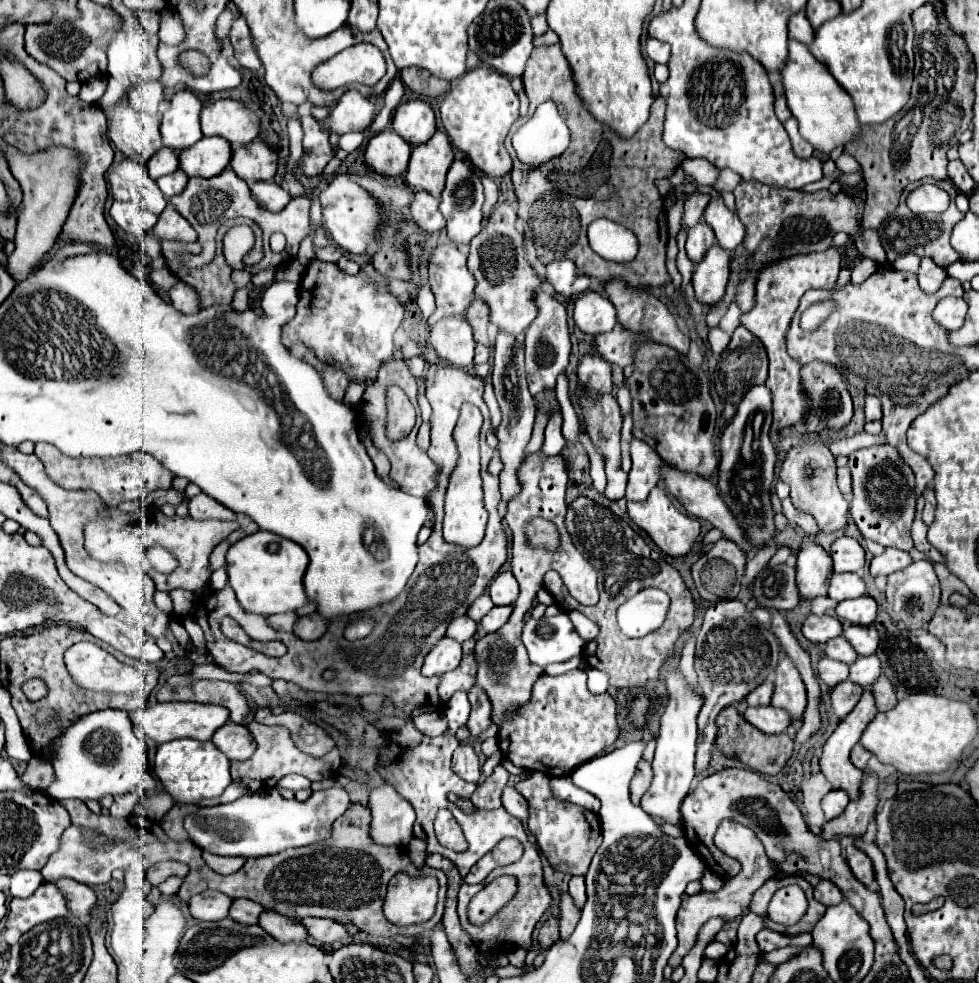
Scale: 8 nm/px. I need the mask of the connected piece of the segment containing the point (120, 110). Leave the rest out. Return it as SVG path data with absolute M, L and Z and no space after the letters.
M123 98L113 108L113 116L109 120L109 140L113 140L125 158L145 166L149 158L161 148L159 118L133 110Z

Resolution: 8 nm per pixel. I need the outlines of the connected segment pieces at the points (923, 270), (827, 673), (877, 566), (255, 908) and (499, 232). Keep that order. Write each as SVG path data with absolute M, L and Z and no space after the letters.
M921 258L921 266L917 270L917 278L919 278L919 286L925 294L933 294L941 288L943 280L947 278L947 272L943 268L939 268L933 260L925 260Z
M823 658L817 666L817 672L819 672L819 678L829 686L837 686L839 682L847 680L849 678L849 666L843 664L843 662L837 662L837 660L831 660L831 658Z
M885 548L881 556L875 556L871 560L871 576L889 576L897 570L903 570L911 564L909 552L897 550L897 548Z
M237 898L231 904L229 916L233 920L241 922L241 924L257 924L261 912L263 912L263 906L261 904L253 902L253 900L247 900L247 898Z
M511 204L495 206L489 224L471 240L469 272L475 276L475 294L489 306L489 322L509 334L521 334L537 316L533 308L533 292L539 288L539 278L531 262L523 254L523 236L515 230L517 212Z

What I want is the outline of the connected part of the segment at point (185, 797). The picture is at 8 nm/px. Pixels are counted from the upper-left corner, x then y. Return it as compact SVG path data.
M191 738L161 744L155 756L153 770L165 792L175 800L175 804L197 804L203 798L217 798L231 784L229 758L225 758L225 754L221 754L213 742L197 742Z

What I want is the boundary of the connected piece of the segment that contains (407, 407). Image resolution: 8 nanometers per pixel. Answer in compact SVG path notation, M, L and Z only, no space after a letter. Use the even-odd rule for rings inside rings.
M397 386L387 388L387 436L391 440L405 438L415 426L415 408L407 394Z

